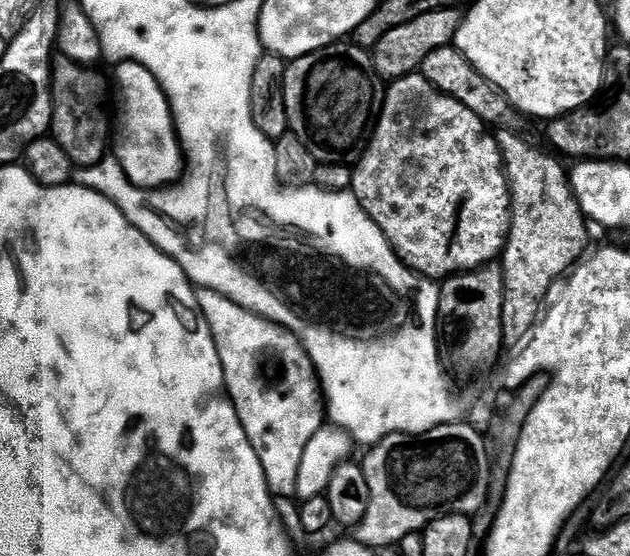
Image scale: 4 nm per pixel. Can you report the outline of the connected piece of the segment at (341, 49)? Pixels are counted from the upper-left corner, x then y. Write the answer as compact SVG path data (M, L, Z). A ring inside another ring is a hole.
M335 43L327 49L298 57L287 64L284 83L290 133L302 140L304 147L308 147L308 151L312 151L314 158L323 165L357 166L378 128L378 118L381 117L386 102L387 88L387 82L376 71L373 56L359 45Z

